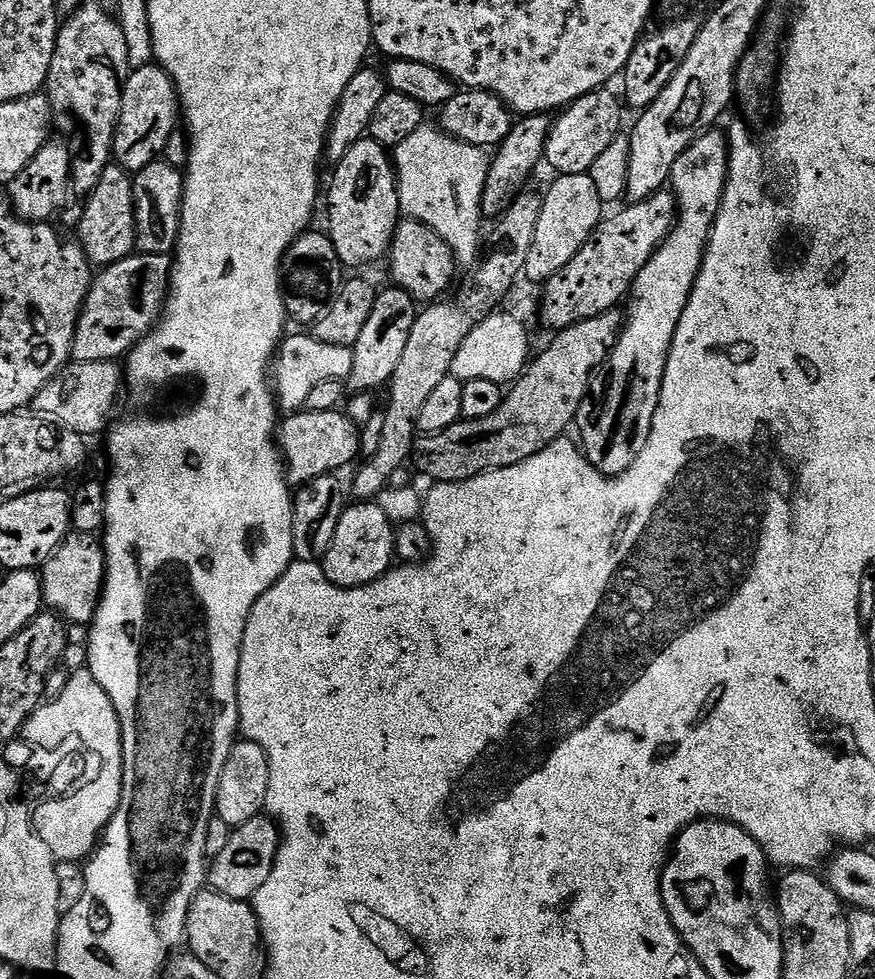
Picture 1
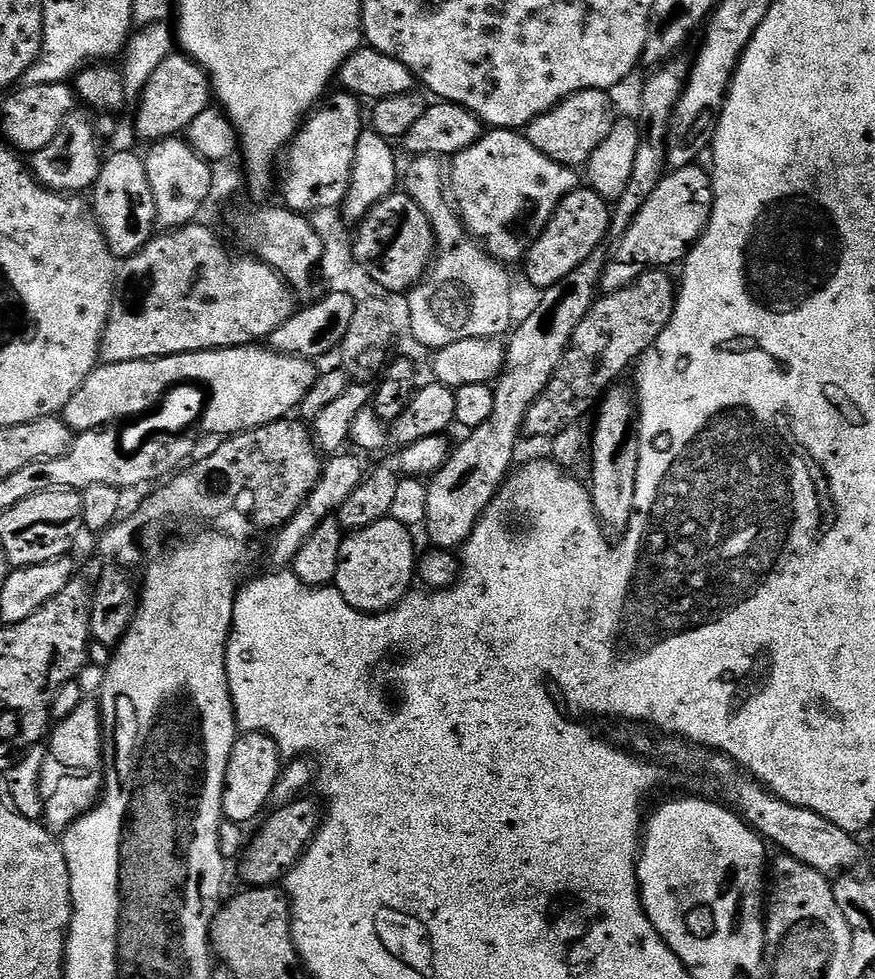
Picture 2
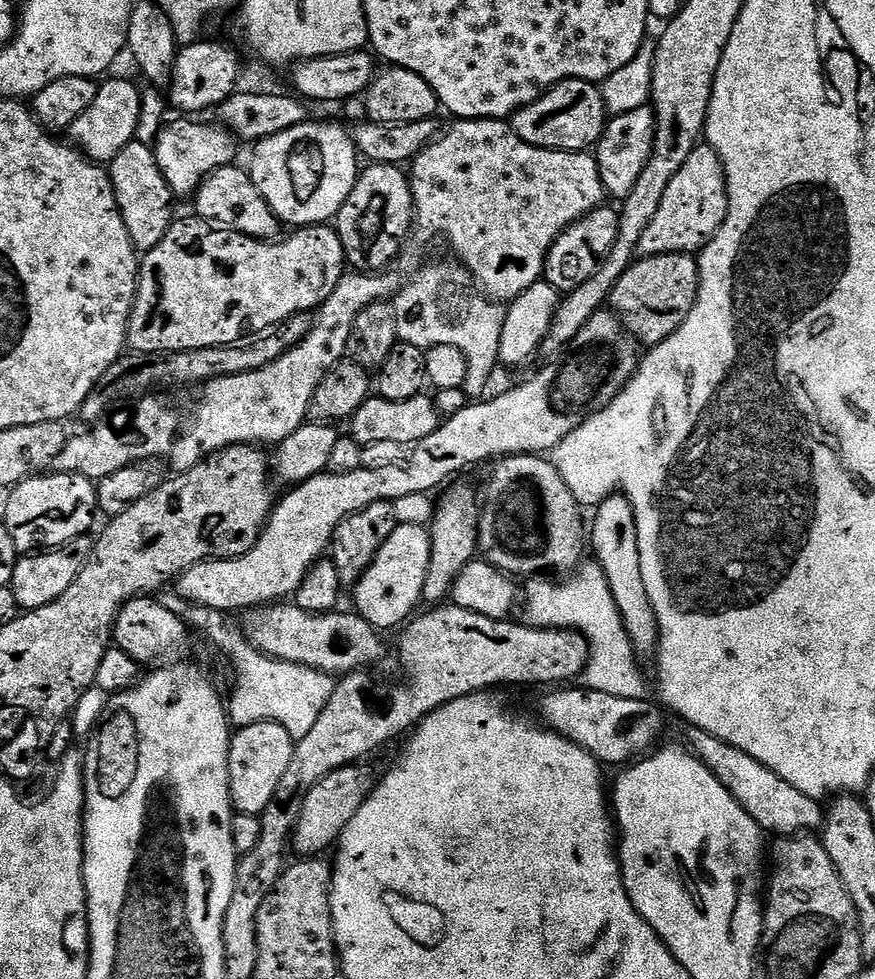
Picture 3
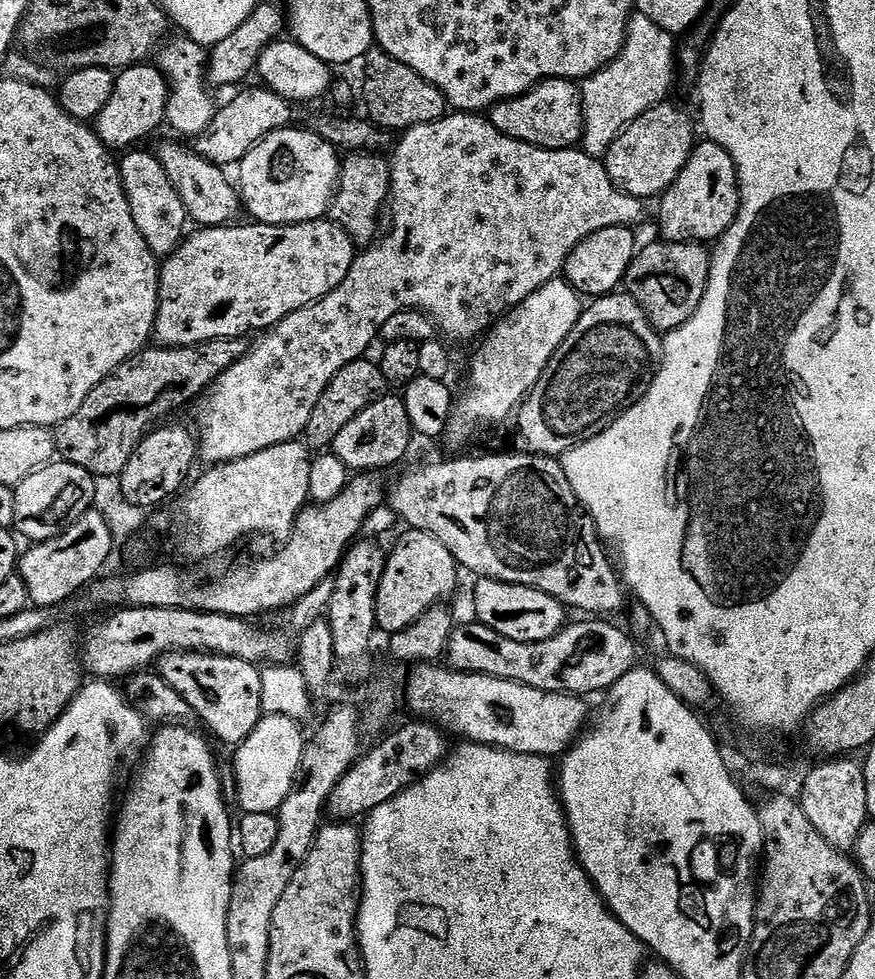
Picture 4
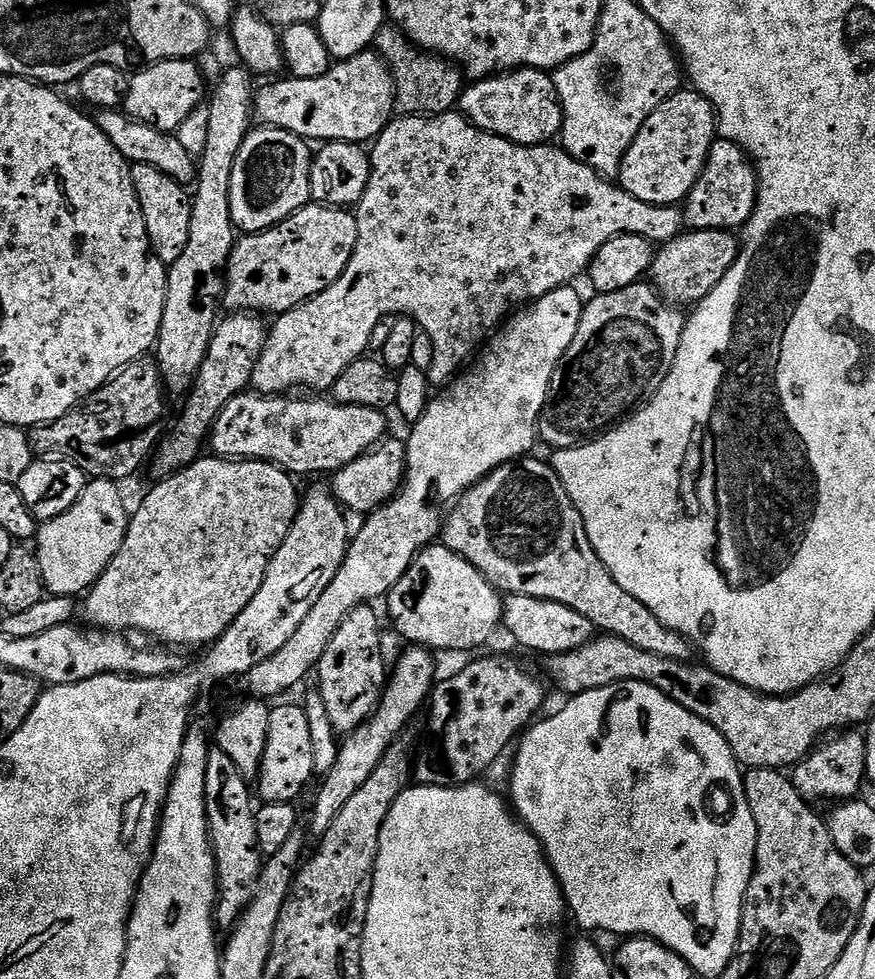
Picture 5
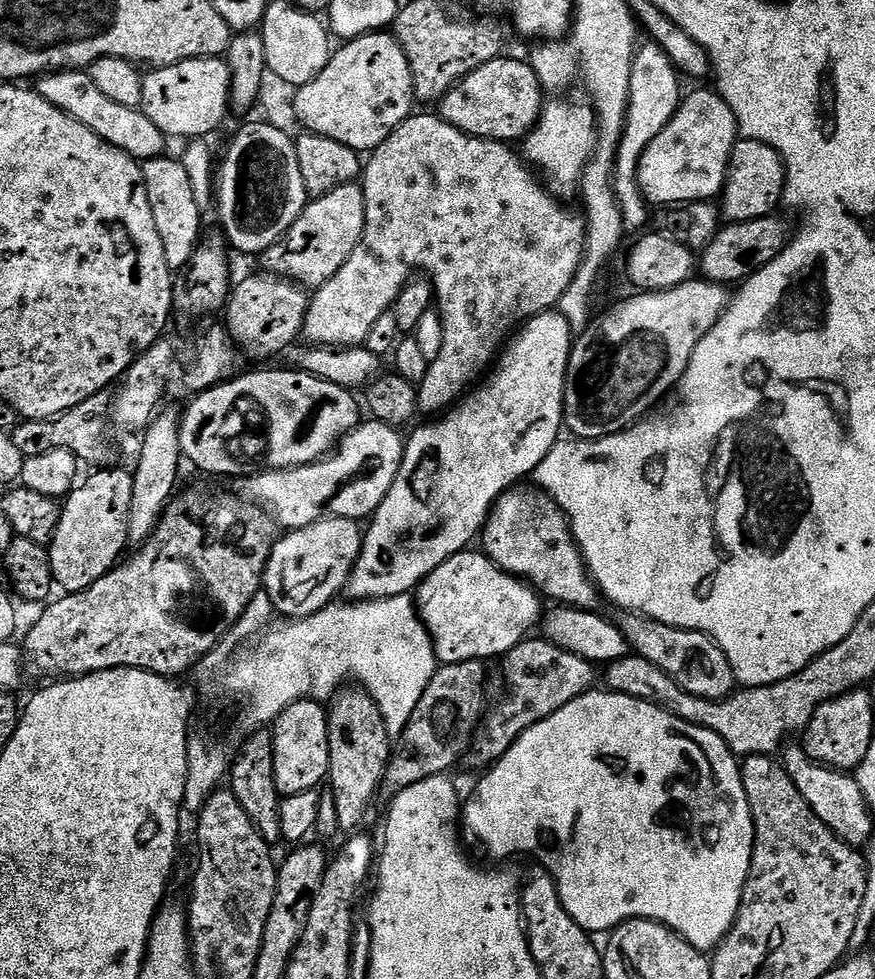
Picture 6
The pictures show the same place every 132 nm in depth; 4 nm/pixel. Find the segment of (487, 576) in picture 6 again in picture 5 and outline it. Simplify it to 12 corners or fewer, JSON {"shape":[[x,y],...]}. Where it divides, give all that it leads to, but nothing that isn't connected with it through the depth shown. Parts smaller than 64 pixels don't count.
{"shape":[[443,543],[386,597],[412,646],[468,652],[501,627],[504,600]]}

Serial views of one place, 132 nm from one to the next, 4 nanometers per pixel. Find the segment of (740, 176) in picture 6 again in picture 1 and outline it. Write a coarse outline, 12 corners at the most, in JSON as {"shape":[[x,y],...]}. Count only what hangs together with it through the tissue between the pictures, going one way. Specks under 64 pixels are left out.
{"shape":[[676,197],[605,215],[543,285],[551,330],[613,311],[672,233]]}

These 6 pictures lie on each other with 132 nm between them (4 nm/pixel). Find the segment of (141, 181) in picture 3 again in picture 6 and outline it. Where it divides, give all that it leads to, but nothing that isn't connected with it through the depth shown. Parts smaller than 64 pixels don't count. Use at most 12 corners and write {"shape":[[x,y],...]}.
{"shape":[[165,154],[140,169],[171,268],[202,243],[186,166]]}

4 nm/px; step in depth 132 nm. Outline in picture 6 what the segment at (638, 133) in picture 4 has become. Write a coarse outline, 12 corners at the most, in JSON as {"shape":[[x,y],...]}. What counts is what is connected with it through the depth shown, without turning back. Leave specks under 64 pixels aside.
{"shape":[[719,92],[687,93],[646,146],[652,206],[715,201],[737,139]]}

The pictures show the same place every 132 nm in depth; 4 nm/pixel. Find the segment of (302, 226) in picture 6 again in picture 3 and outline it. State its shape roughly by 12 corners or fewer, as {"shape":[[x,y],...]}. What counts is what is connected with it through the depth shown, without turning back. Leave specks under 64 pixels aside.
{"shape":[[195,214],[140,261],[127,347],[238,342],[319,309],[332,226],[255,240]]}

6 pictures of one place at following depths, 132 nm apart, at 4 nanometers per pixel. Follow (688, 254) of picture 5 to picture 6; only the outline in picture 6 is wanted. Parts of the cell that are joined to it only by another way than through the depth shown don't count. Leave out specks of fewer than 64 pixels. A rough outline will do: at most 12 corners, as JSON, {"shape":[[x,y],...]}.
{"shape":[[780,214],[728,222],[698,272],[736,286],[788,245]]}

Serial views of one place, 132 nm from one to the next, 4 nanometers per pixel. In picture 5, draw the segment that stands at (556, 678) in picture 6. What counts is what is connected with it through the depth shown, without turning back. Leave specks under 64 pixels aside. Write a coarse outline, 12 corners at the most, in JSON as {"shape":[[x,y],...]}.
{"shape":[[484,656],[432,690],[414,780],[477,783],[545,711],[544,684]]}

